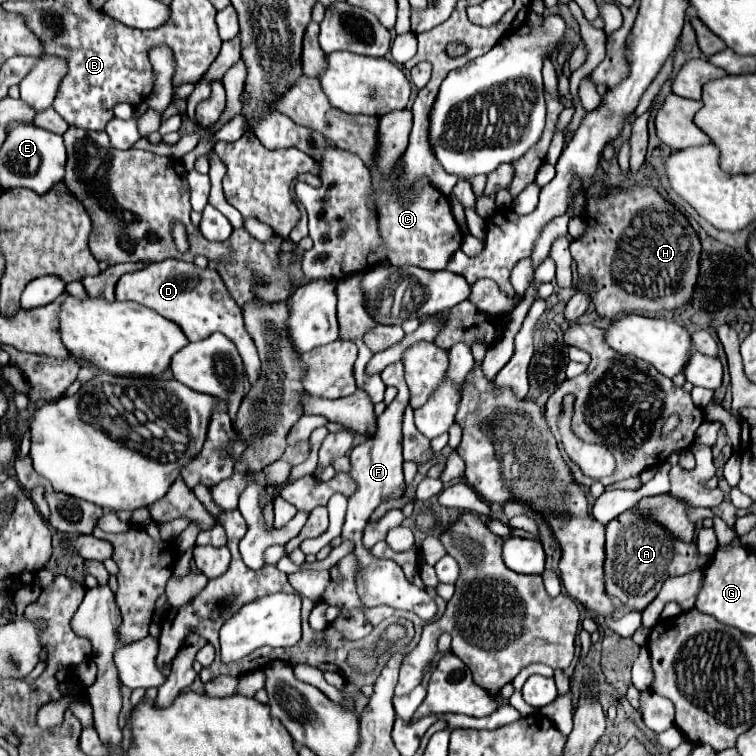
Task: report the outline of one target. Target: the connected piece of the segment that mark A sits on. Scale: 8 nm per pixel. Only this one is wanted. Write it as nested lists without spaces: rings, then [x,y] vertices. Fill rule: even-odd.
[[[627,510],[607,524],[605,552],[607,592],[637,612],[643,612],[653,602],[667,578],[683,576],[697,568],[705,568],[715,556],[715,552],[709,556],[701,556],[695,542],[687,544],[677,540],[659,524],[641,520],[635,510]]]

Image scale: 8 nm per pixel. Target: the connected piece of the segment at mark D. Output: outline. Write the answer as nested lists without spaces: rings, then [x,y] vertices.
[[[167,258],[163,262],[149,264],[141,272],[131,272],[131,274],[125,274],[123,278],[119,278],[119,282],[115,286],[115,296],[117,296],[117,300],[139,302],[139,304],[155,310],[163,318],[179,324],[191,342],[205,340],[213,332],[225,334],[229,340],[235,342],[235,346],[245,362],[245,370],[247,370],[247,376],[251,378],[251,384],[255,384],[255,380],[259,378],[261,362],[259,362],[253,338],[247,334],[247,330],[243,326],[241,308],[235,304],[235,300],[231,298],[231,294],[227,292],[225,284],[223,284],[221,276],[215,270],[199,268],[193,262]]]

